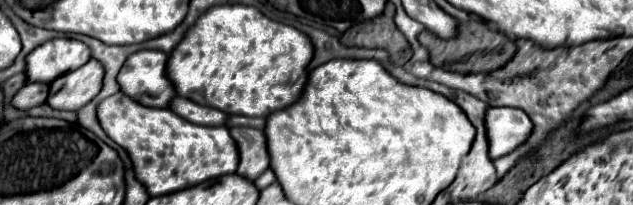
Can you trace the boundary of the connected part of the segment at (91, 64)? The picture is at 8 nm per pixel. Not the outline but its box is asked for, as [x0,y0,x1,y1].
[46,59,102,111]

